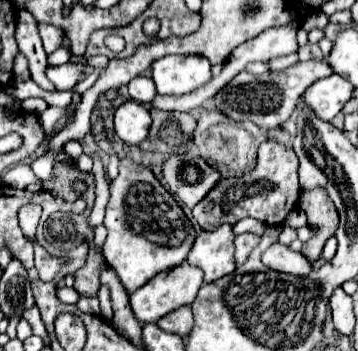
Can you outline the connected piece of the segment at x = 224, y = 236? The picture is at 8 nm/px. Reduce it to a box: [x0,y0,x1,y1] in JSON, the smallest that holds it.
[188,224,234,282]

